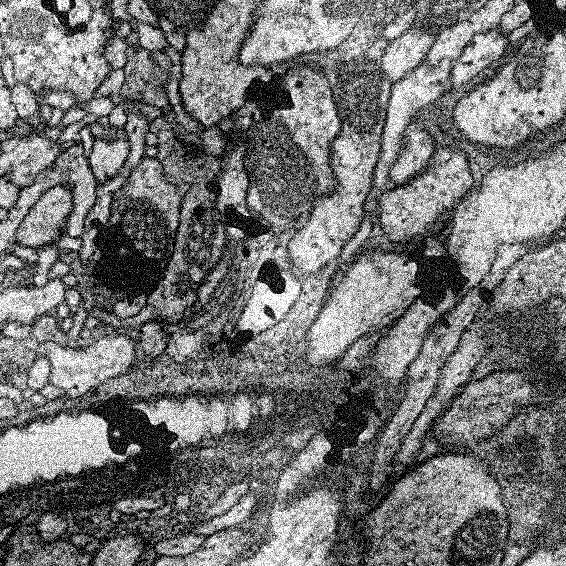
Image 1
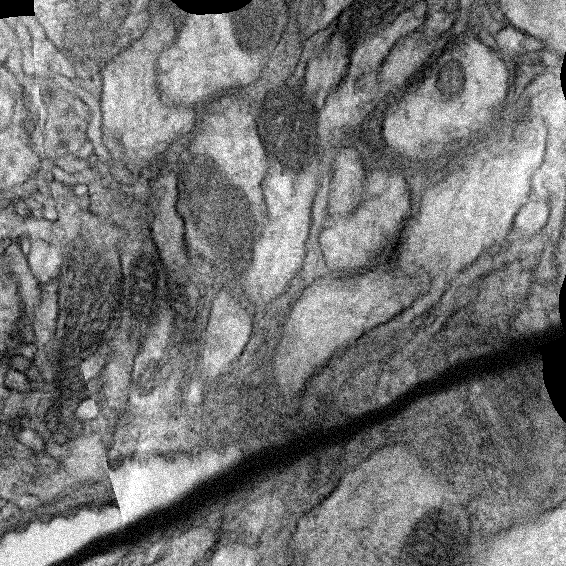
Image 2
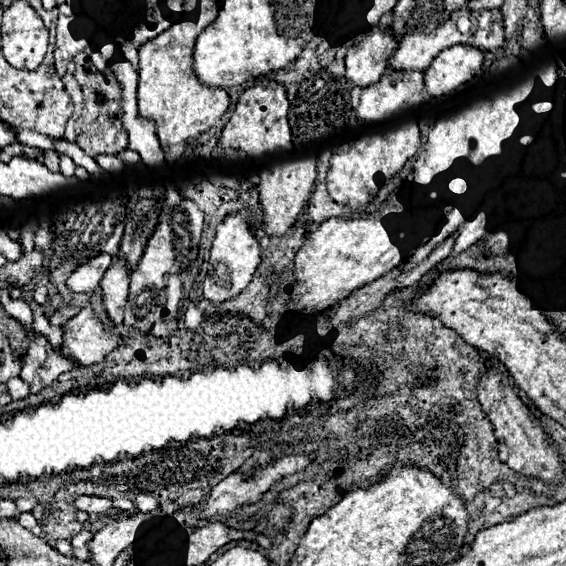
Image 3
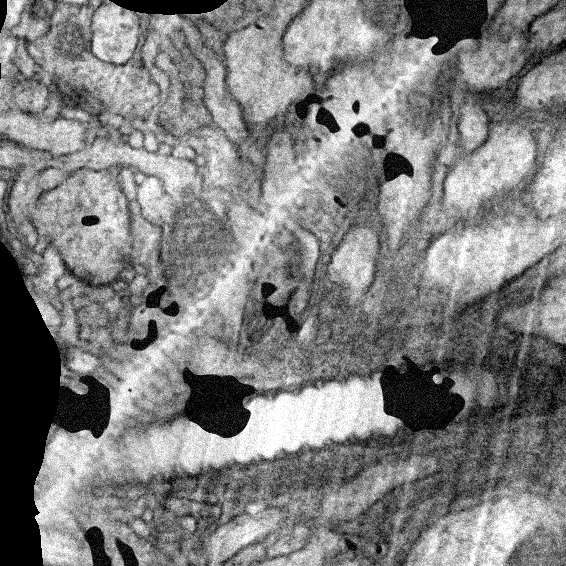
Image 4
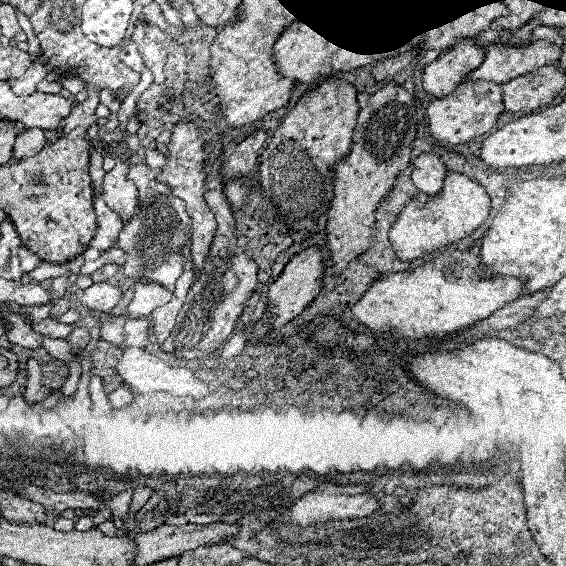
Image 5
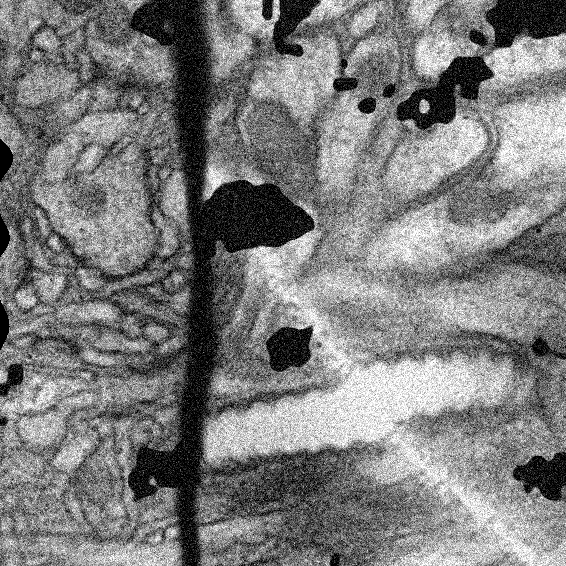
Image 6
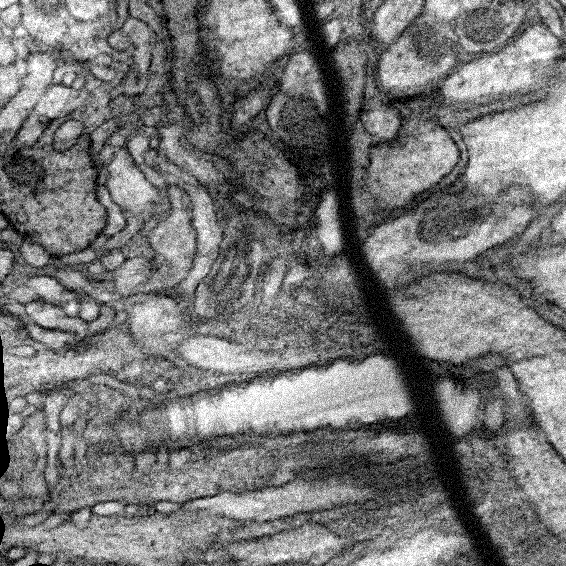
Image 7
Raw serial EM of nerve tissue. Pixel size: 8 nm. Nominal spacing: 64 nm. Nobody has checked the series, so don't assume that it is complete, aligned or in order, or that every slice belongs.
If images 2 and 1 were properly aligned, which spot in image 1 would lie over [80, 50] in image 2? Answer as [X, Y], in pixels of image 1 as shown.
[168, 2]

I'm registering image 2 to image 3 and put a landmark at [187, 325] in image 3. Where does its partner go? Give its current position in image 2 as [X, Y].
[191, 395]

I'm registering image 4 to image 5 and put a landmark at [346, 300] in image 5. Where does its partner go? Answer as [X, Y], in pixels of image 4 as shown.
[412, 258]

